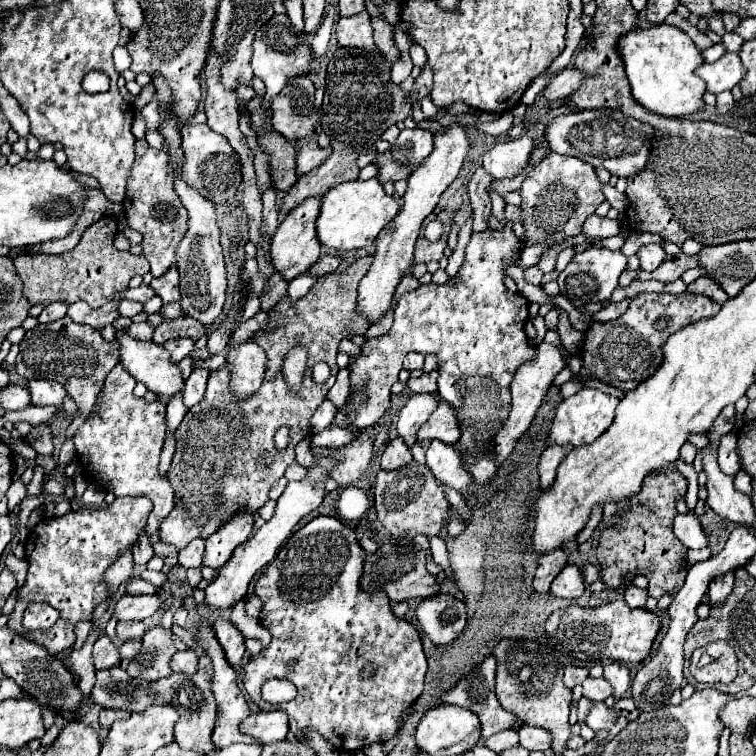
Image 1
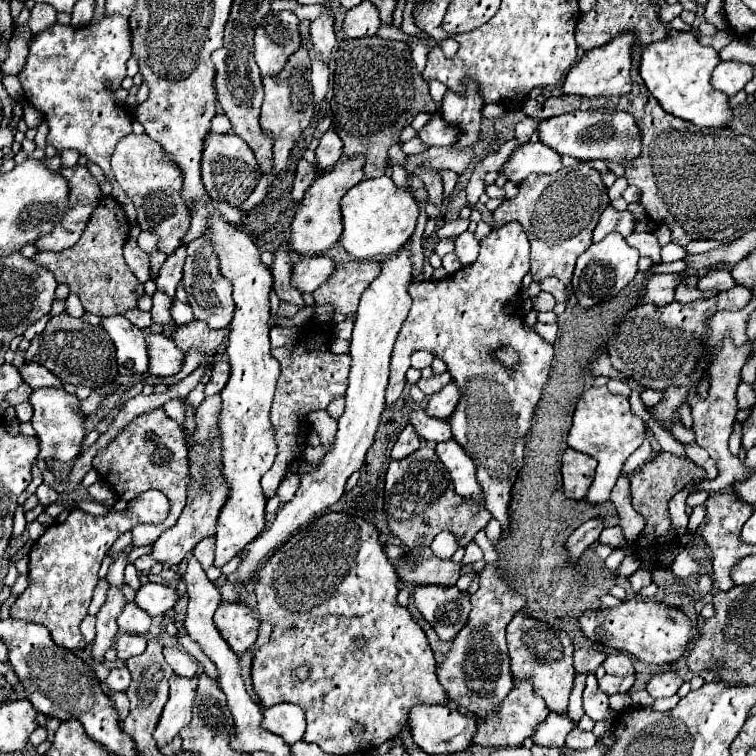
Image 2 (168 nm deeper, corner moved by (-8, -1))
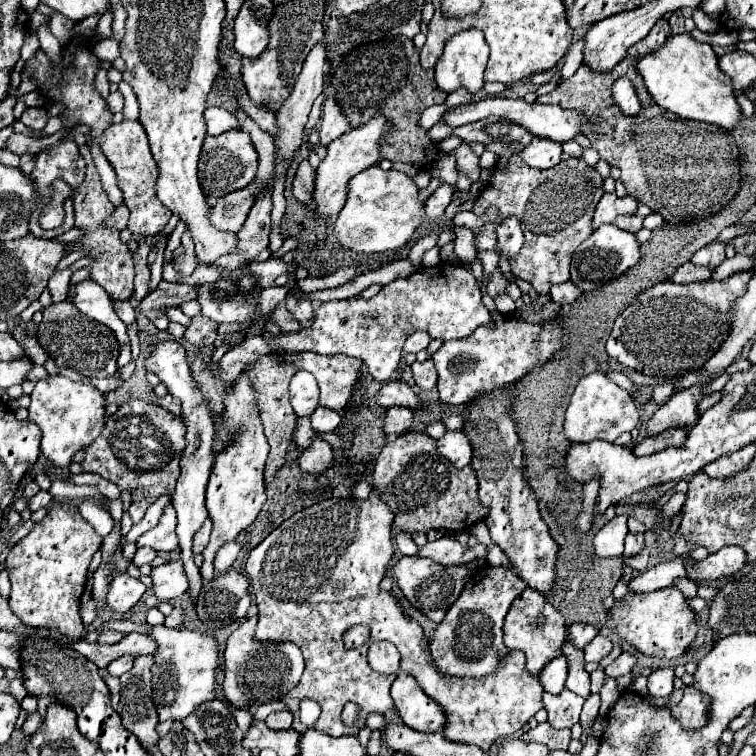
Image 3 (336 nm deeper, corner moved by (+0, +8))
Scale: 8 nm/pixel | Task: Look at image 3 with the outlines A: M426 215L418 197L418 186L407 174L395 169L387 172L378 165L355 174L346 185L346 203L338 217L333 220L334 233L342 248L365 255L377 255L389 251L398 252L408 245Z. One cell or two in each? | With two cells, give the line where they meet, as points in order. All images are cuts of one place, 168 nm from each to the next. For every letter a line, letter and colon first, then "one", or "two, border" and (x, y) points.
A: one

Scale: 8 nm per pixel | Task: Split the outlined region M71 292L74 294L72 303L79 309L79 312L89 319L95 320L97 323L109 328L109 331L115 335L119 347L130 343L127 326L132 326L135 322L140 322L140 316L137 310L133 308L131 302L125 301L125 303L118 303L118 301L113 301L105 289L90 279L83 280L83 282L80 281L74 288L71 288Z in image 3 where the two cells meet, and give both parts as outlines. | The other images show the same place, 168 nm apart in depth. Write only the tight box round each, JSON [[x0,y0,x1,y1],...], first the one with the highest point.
[[71,279,130,347],[113,301,140,326]]

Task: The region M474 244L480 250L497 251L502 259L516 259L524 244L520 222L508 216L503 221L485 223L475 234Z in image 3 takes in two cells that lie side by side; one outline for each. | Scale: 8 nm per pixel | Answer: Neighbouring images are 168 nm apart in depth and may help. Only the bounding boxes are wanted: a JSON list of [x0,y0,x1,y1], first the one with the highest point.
[[495,216,524,261],[475,222,497,251]]

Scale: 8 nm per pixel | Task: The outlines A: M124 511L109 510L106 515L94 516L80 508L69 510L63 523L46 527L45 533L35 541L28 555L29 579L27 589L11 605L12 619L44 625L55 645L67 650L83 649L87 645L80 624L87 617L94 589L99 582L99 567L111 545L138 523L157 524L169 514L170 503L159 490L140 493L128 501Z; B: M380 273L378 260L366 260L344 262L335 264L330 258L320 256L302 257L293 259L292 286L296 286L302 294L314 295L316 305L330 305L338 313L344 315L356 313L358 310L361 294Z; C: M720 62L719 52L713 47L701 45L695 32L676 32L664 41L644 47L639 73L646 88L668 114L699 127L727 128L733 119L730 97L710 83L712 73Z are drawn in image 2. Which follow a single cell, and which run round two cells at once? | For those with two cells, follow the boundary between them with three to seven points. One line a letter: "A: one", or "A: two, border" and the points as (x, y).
A: one
B: two, border (336, 264), (332, 273), (312, 294)
C: one

